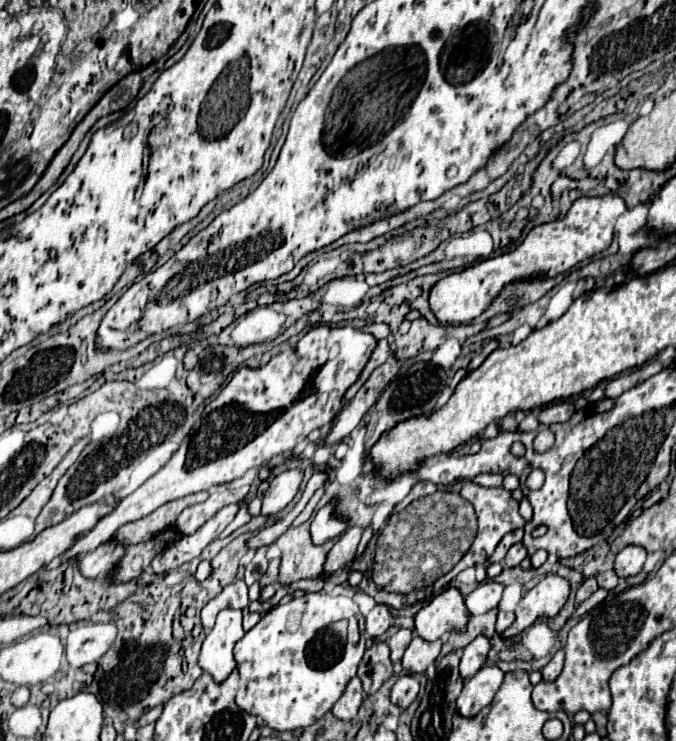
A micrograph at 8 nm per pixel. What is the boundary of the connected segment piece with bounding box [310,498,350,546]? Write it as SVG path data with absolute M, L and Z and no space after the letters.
M332 498L328 504L324 504L316 512L316 516L312 520L310 534L312 534L312 542L316 546L338 538L350 524L350 520L344 514L336 514L336 504L338 504L338 498Z

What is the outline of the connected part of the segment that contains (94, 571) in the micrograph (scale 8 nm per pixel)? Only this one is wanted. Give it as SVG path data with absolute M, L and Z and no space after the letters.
M110 540L110 542L104 542L104 546L98 546L96 550L80 556L78 568L80 568L82 576L86 576L86 578L106 576L114 570L114 566L122 558L122 554L124 554L124 546Z

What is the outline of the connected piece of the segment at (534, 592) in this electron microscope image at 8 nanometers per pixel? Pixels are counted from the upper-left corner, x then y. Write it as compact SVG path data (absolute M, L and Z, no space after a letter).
M558 574L544 576L518 604L516 622L502 636L516 636L524 628L528 628L540 616L556 616L558 610L566 604L570 594L570 584L566 578Z

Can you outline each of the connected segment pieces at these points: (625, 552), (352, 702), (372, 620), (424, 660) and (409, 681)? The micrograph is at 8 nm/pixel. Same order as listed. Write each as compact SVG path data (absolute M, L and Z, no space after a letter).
M626 546L622 548L614 558L614 572L622 578L636 576L642 570L642 564L646 560L646 550L640 546Z
M352 678L340 696L340 700L334 704L332 714L340 720L352 720L362 704L362 684L358 678Z
M378 604L366 616L366 632L372 638L376 638L376 636L380 636L380 634L384 634L388 630L392 620L394 620L394 616L390 614L390 608L384 606L384 604Z
M414 634L410 646L404 652L402 658L402 666L410 672L424 672L428 668L428 664L432 664L442 648L442 640L434 640L428 642L424 638L420 638L418 634Z
M412 674L398 678L398 682L392 686L392 692L390 692L392 704L396 704L400 708L408 708L414 702L414 698L418 696L418 688L420 688L420 684Z

